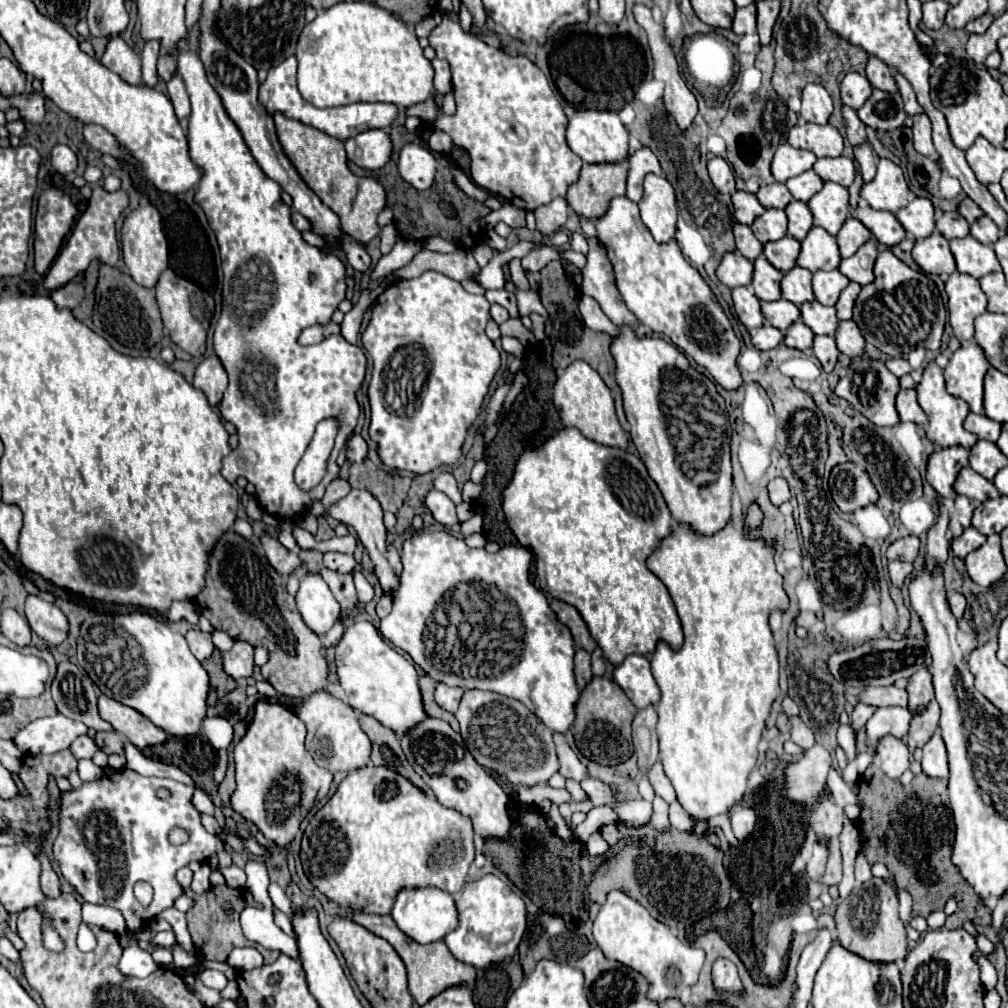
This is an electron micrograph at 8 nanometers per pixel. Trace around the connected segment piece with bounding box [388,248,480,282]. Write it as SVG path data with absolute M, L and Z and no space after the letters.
M424 248L418 254L418 258L414 258L410 262L410 266L404 266L400 276L390 276L388 280L392 280L392 278L404 278L404 280L418 278L426 270L436 270L436 272L460 282L460 280L476 274L480 270L480 266L476 264L472 252L468 252L468 250L456 250L452 254L438 254L438 252L430 252Z

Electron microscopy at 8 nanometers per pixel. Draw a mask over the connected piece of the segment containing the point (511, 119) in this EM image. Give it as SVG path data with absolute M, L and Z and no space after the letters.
M444 16L442 22L430 32L428 40L436 50L436 56L450 62L454 98L458 106L454 116L440 116L436 126L452 136L454 146L464 148L470 154L469 176L474 184L494 196L502 196L508 202L512 200L512 204L522 210L534 210L558 196L566 196L568 186L572 186L572 182L576 182L580 176L582 160L576 158L572 150L568 150L564 138L568 118L554 92L550 90L544 72L526 56L512 56L500 48L488 46L474 34L466 34L460 24L452 22L448 16Z

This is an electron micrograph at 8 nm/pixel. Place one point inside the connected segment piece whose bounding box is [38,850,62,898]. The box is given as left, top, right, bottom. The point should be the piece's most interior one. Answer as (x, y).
(51, 887)

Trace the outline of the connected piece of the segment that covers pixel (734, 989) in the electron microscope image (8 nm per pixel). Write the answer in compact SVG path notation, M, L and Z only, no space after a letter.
M718 958L712 964L712 982L718 992L730 992L730 994L738 994L738 996L744 994L736 966L726 958Z

